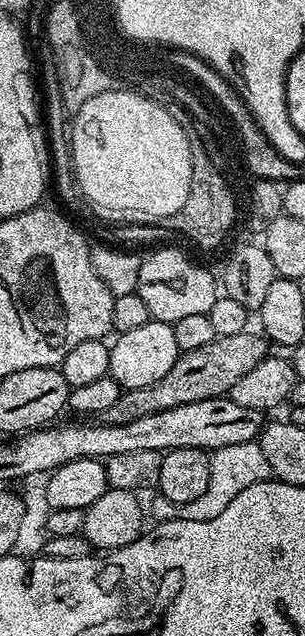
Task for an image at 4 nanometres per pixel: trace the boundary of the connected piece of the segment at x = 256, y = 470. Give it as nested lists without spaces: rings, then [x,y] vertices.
[[[260,441],[248,442],[247,444],[231,444],[228,448],[219,448],[212,451],[209,456],[211,464],[211,481],[207,483],[207,489],[203,491],[203,496],[199,500],[191,500],[187,504],[175,504],[166,498],[154,497],[153,503],[148,503],[147,514],[154,523],[170,522],[178,518],[179,520],[215,520],[243,488],[251,488],[251,484],[270,481],[271,475],[269,465],[263,456],[263,448]]]

